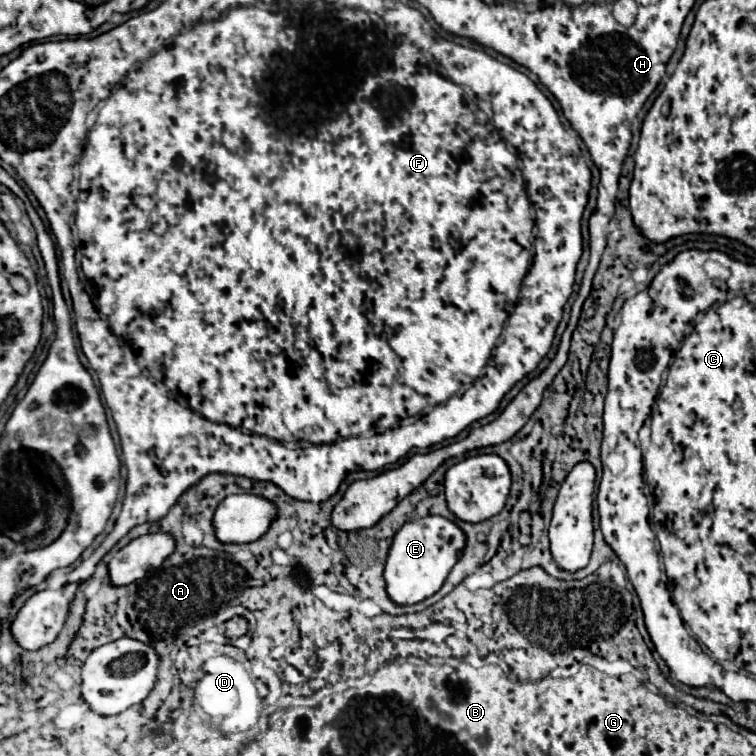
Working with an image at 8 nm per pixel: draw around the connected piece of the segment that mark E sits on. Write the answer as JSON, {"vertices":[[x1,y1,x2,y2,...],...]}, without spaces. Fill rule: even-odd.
{"vertices":[[425,516,419,522,407,522,399,528,389,548,383,580,385,592,397,606,411,606,433,596,445,582,447,574,459,560,465,546,465,534,461,528,441,516]]}

